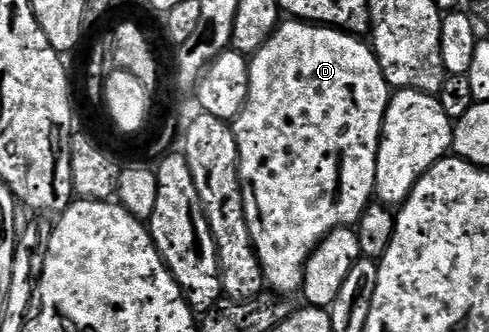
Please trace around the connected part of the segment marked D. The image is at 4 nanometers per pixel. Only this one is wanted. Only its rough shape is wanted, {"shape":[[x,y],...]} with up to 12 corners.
{"shape":[[286,20],[233,120],[271,291],[375,201],[373,45]]}

